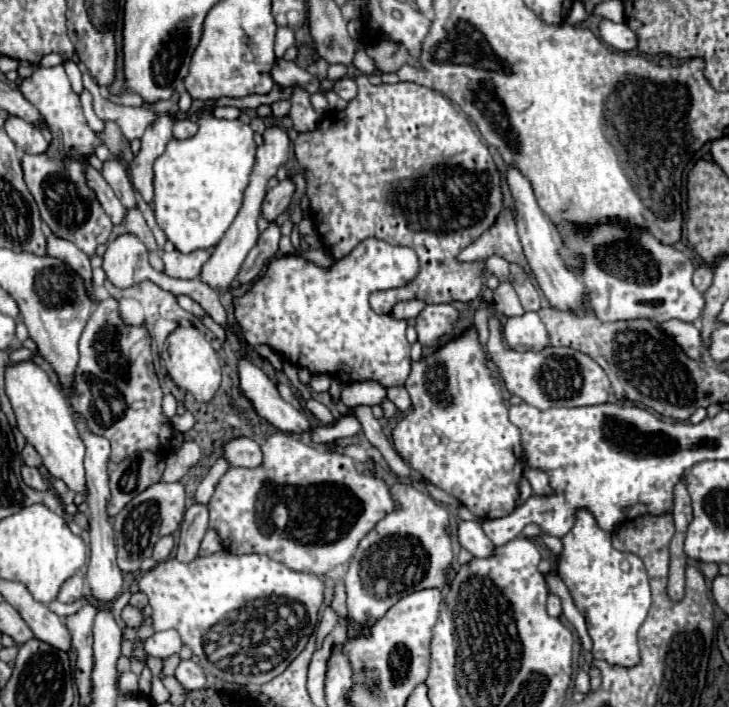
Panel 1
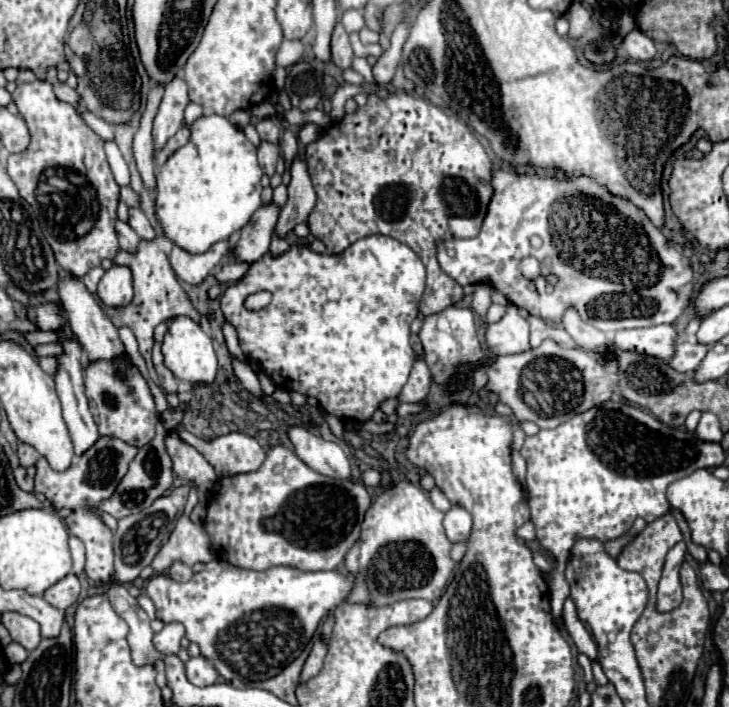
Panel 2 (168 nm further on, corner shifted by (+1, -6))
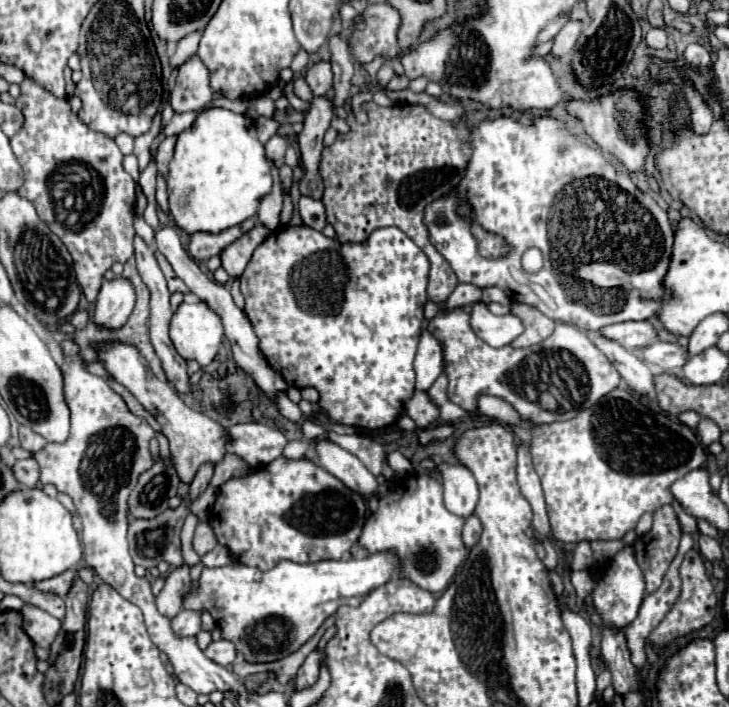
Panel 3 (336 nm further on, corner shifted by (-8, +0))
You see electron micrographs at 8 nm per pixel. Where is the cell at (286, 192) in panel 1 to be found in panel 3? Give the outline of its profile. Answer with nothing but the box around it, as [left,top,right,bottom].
[221,223,271,277]

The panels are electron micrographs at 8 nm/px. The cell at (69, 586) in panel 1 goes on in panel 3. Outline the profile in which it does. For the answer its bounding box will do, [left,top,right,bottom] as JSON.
[35,569,77,597]

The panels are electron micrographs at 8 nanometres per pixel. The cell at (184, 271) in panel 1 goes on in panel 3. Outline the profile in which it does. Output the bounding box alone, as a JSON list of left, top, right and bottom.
[189,219,257,261]

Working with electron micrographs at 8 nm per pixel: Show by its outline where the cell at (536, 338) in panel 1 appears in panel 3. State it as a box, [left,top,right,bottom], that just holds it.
[471,303,525,347]

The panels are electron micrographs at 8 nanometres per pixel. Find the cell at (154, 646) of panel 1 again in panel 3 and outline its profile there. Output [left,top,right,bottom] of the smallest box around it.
[171,609,201,637]

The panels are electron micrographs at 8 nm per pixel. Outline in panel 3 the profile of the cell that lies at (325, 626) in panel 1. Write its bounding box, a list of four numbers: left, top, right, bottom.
[295,649,325,691]

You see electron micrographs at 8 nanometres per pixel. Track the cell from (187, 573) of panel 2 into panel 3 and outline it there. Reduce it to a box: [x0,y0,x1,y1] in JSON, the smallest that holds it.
[157,565,191,619]

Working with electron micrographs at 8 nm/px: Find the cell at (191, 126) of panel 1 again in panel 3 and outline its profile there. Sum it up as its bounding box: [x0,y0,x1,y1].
[155,135,177,175]

